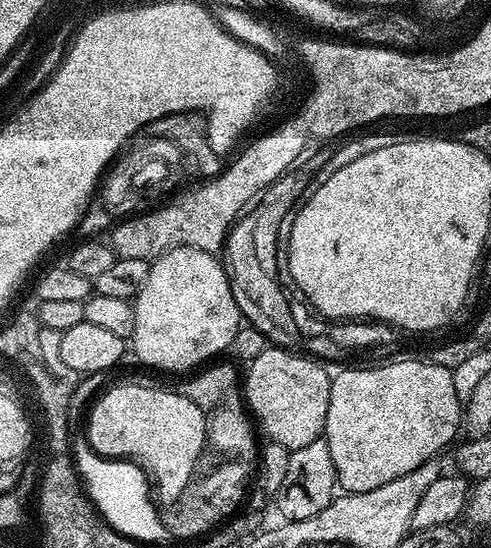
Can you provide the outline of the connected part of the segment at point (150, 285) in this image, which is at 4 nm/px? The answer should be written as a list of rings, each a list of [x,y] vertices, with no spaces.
[[[189,245],[175,246],[152,261],[146,287],[142,287],[134,299],[132,310],[134,331],[130,338],[131,352],[132,349],[136,352],[136,357],[142,364],[153,365],[156,369],[195,370],[219,358],[216,356],[235,339],[236,332],[242,326],[240,308],[234,303],[228,273],[224,270],[221,258],[201,249],[192,249]]]

